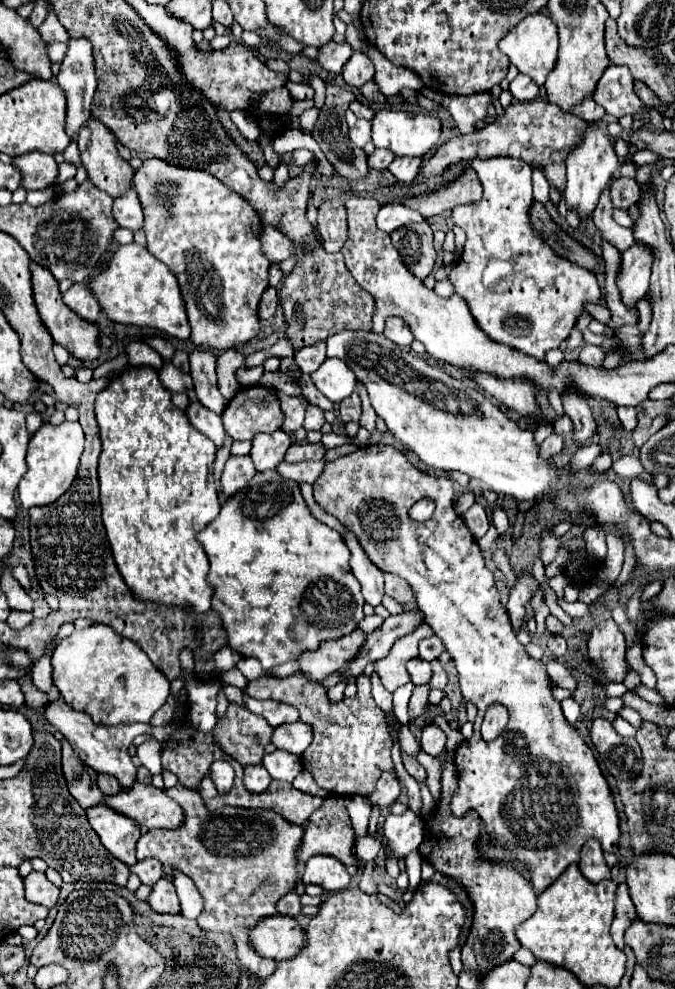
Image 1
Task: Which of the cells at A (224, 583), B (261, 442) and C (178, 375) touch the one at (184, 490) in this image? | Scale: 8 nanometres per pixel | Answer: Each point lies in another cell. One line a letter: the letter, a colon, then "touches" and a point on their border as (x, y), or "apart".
A: touches (206, 554)
B: apart
C: touches (162, 383)

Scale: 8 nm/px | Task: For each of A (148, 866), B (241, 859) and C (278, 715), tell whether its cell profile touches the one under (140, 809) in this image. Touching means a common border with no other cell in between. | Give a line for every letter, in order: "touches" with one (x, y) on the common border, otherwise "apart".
A: apart
B: touches (180, 807)
C: apart

